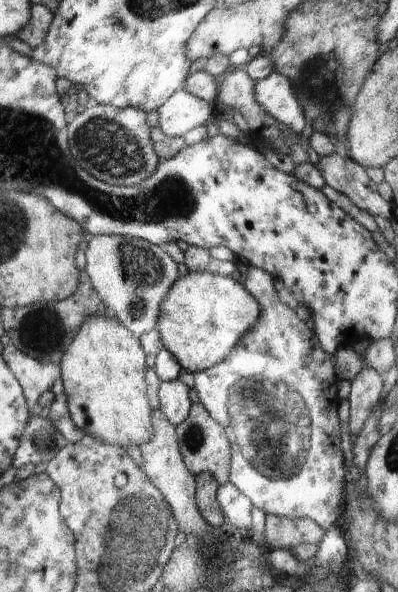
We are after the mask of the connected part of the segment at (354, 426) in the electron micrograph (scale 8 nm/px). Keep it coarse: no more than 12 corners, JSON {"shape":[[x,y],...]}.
{"shape":[[364,367],[351,381],[351,441],[368,422],[382,395],[382,376]]}

